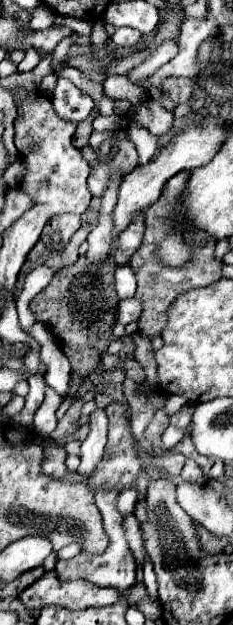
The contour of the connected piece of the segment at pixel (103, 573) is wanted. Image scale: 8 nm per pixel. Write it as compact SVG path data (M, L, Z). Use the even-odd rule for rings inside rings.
M97 489L95 491L95 505L99 507L101 515L103 515L103 527L105 533L109 537L109 545L105 549L105 553L79 553L73 559L67 561L57 561L55 573L61 579L87 579L87 581L95 581L97 585L111 585L117 589L127 589L133 581L135 581L135 561L133 561L133 553L129 549L129 543L125 539L125 527L123 527L123 519L125 515L119 513L117 509L117 497L119 491L117 489Z

